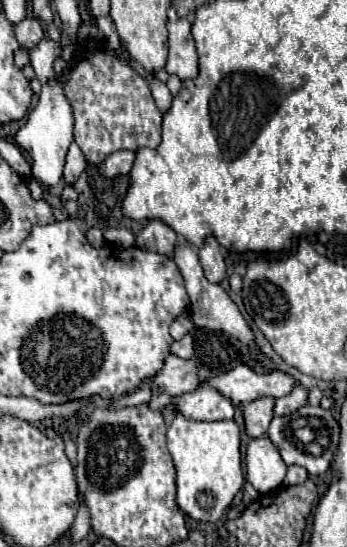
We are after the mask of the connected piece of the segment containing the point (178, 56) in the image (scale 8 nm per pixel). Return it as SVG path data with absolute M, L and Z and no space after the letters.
M179 18L177 22L169 22L169 58L165 70L169 74L179 76L181 80L195 78L199 72L197 52L191 36L191 24L187 18Z

